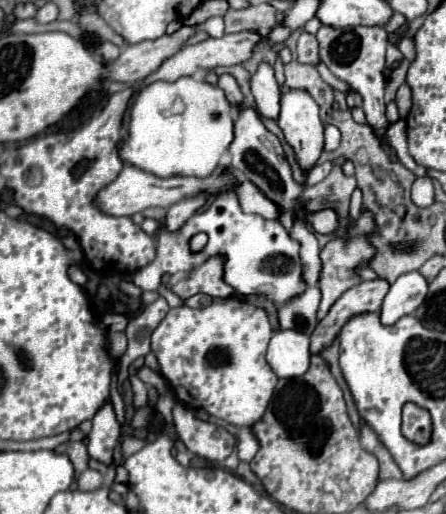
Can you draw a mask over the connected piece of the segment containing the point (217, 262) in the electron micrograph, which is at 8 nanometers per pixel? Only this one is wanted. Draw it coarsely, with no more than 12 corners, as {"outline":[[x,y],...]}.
{"outline":[[213,255],[171,289],[181,299],[195,293],[233,297],[223,279],[223,255]]}

